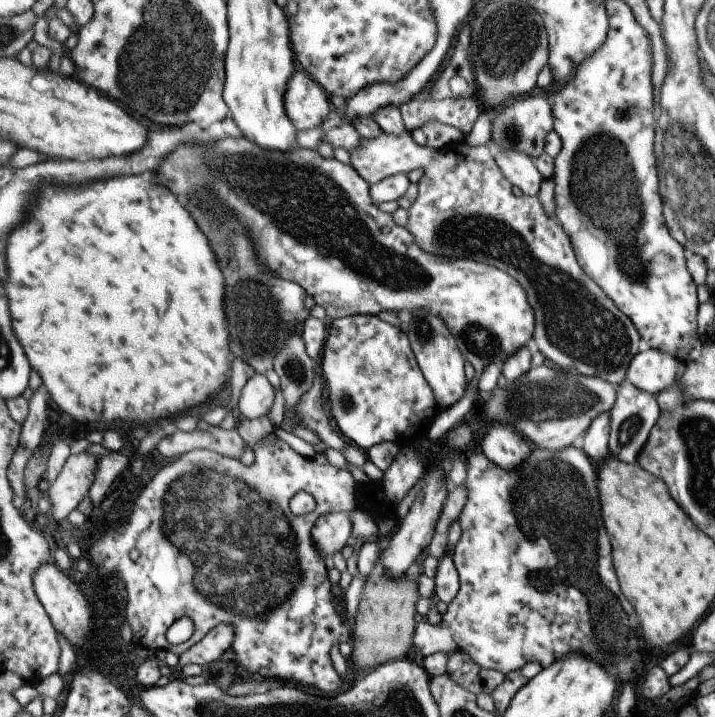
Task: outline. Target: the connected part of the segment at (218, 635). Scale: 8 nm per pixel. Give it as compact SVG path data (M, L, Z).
M232 624L217 625L203 640L180 654L180 665L207 666L219 660L225 654L225 650L232 648L235 637L236 630Z

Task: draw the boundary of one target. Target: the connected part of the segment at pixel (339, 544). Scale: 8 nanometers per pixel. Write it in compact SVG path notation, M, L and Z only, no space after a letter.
M335 510L317 520L312 530L312 541L326 562L329 562L347 546L351 532L353 523L350 510Z

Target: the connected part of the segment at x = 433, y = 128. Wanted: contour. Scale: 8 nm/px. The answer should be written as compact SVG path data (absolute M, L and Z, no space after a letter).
M435 119L416 128L412 135L421 146L442 151L464 141L464 134L457 127L449 126Z

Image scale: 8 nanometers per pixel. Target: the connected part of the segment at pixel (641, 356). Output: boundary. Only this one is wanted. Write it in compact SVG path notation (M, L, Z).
M659 349L639 352L630 364L628 379L637 388L656 395L676 382L675 369L678 361Z

